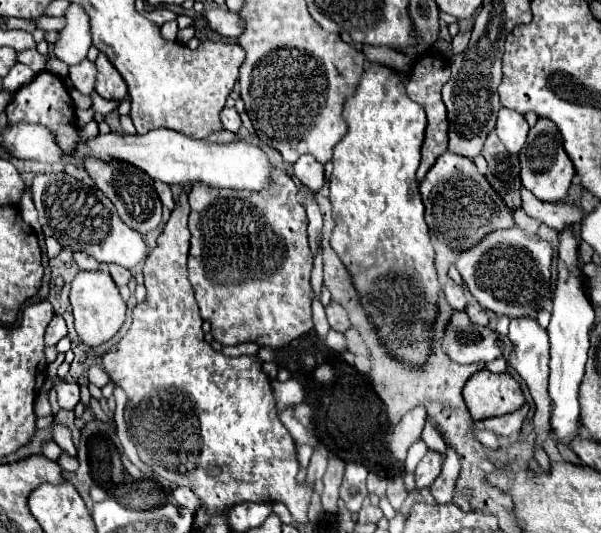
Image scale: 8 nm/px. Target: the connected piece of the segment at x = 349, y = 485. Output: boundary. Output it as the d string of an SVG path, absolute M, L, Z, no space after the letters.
M356 463L346 465L344 481L340 487L340 497L346 501L348 511L358 511L362 507L368 495L366 477L368 477L368 469L364 465L356 465Z

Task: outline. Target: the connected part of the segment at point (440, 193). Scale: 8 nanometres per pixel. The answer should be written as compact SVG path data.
M446 151L420 183L420 195L426 207L426 223L434 237L454 251L464 251L476 245L486 233L514 225L512 211L500 201L476 165L460 155Z

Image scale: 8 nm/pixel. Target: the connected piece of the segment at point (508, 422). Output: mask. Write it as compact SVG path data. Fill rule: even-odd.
M524 405L522 409L518 409L518 411L510 413L510 415L492 417L492 419L482 421L482 429L492 431L492 433L496 433L496 435L500 435L500 437L510 437L510 435L514 435L514 433L520 431L526 413L528 413L528 405Z

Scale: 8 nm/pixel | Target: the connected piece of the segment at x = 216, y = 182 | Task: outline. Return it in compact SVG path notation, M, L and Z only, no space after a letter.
M152 129L146 135L118 135L118 133L108 133L108 135L98 135L92 141L88 141L86 145L78 147L78 157L82 155L92 155L96 159L102 161L110 161L110 159L120 159L126 163L136 165L138 169L142 169L144 173L148 173L152 179L158 179L166 185L180 185L180 187L188 187L194 183L206 183L210 187L218 187L218 189L250 189L250 191L262 191L266 187L272 185L270 181L270 173L276 169L270 161L268 155L246 141L232 141L232 143L210 143L206 139L192 139L188 135L182 135L178 131L172 129Z

